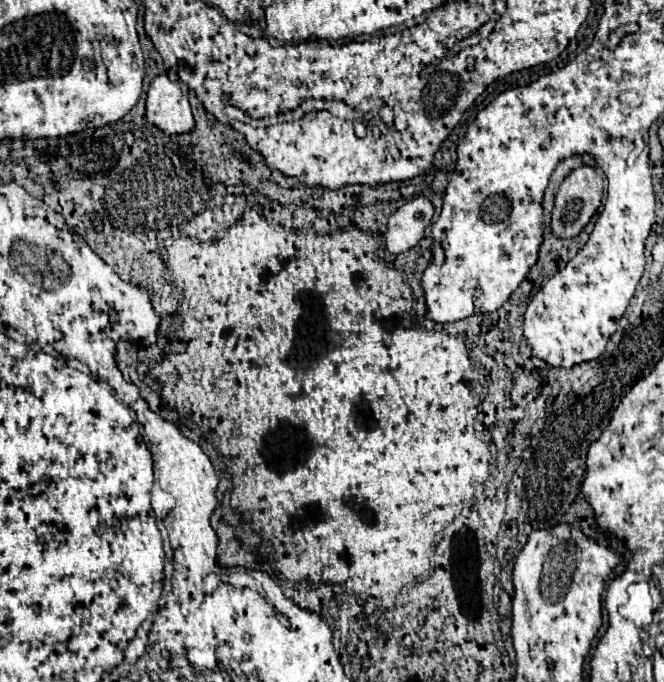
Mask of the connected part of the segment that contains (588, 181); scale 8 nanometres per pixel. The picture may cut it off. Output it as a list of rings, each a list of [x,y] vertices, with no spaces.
[[[584,164],[584,166],[578,166],[576,170],[572,170],[556,192],[556,204],[552,210],[552,232],[558,238],[578,236],[580,230],[590,222],[590,218],[598,210],[600,200],[602,200],[602,188],[604,188],[602,176],[592,166]]]

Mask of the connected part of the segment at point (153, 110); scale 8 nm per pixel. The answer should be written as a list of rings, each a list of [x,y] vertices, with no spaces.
[[[160,74],[150,82],[146,120],[166,134],[184,134],[194,128],[190,102],[182,92],[179,81],[172,81],[166,74]]]

